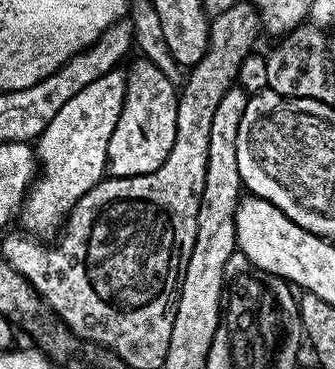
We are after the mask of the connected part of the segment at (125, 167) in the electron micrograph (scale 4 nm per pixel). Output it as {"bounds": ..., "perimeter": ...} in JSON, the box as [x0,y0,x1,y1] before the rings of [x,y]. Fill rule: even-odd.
{"bounds":[107,59,177,179],"perimeter":[[[137,59],[131,68],[126,68],[125,101],[121,117],[117,117],[117,129],[113,129],[113,137],[109,137],[107,171],[116,179],[148,175],[161,169],[177,137],[177,87],[149,60]]]}

